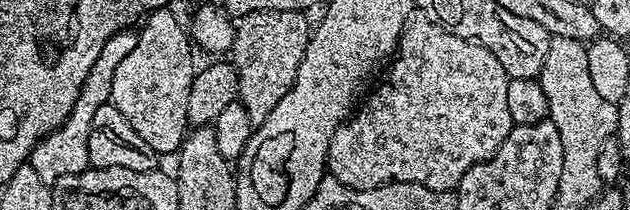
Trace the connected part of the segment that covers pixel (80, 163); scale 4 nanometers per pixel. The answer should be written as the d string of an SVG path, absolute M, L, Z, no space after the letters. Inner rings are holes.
M129 28L119 30L106 44L102 44L102 52L98 52L98 60L90 68L90 76L86 76L86 84L78 92L78 100L74 100L74 108L70 108L70 116L57 130L41 138L40 143L33 148L30 155L30 164L38 177L49 184L62 180L62 176L74 176L89 169L90 160L90 123L94 120L94 112L98 108L109 105L114 84L114 71L122 59L128 55L136 43L137 31Z

